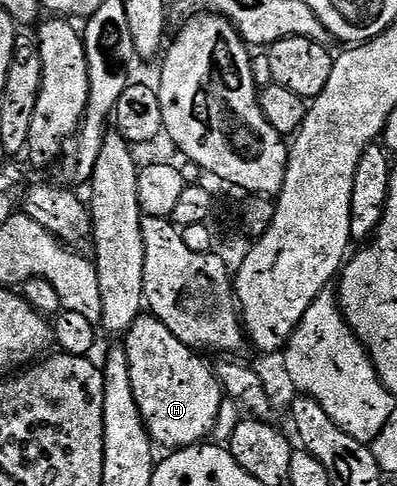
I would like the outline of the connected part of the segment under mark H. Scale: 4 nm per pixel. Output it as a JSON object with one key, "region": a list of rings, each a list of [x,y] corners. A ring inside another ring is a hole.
{"region":[[[141,314],[128,327],[126,351],[130,382],[144,427],[157,445],[179,450],[199,445],[213,435],[220,416],[222,389],[217,377],[157,316]]]}

